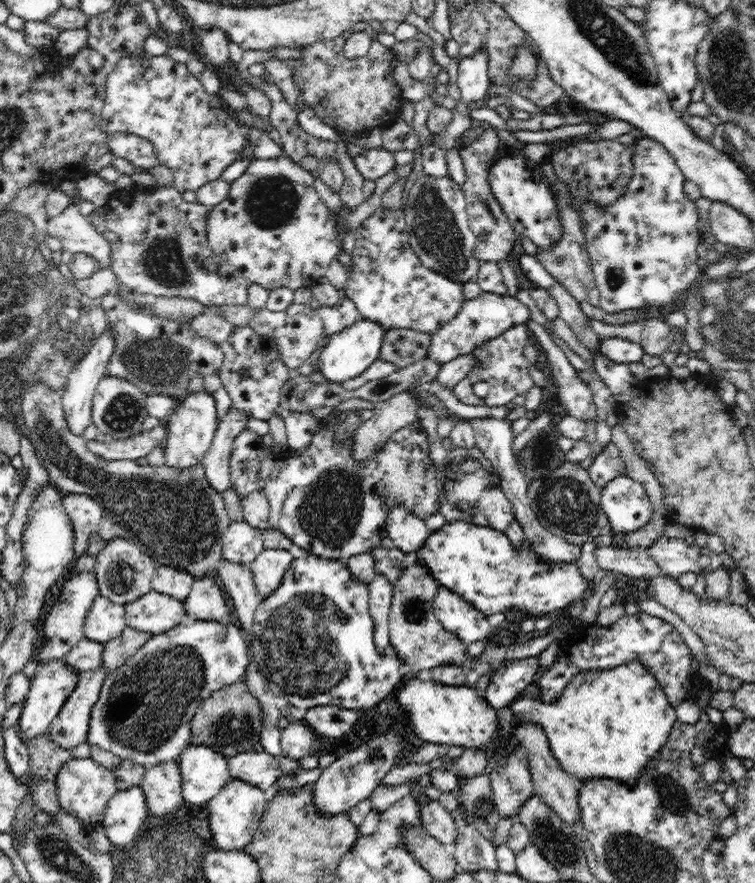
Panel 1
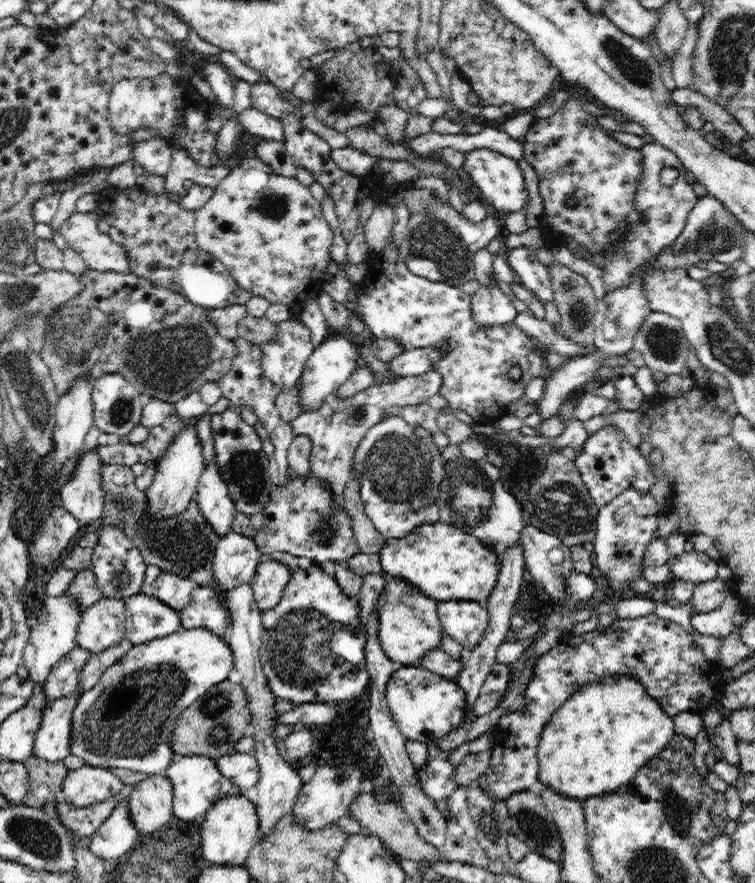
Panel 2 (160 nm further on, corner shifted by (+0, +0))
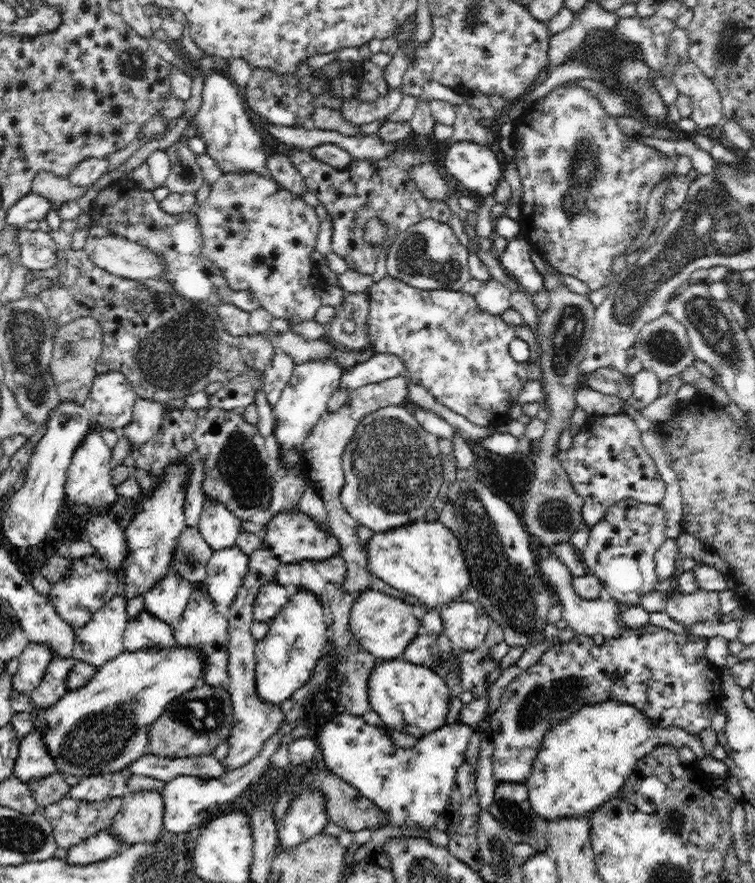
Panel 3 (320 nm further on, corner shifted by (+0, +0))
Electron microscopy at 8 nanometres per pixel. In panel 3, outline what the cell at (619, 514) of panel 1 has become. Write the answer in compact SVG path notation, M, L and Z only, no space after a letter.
M627 498L612 505L606 516L598 524L589 528L589 541L583 550L584 564L592 571L602 584L603 589L610 594L618 604L627 607L639 606L641 598L656 592L660 579L656 572L656 556L659 546L668 539L665 535L666 517L661 505L642 504L638 501Z

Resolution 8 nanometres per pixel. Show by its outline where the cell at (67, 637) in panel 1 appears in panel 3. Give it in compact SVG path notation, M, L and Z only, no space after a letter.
M30 643L18 656L19 667L11 676L11 687L17 694L30 695L42 682L46 666L52 660L52 651L44 646Z

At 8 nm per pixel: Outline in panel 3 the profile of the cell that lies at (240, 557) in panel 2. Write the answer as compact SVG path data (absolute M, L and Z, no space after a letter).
M236 545L212 553L212 557L206 568L207 578L202 585L206 587L207 594L216 605L229 608L232 606L233 600L236 599L236 594L242 587L244 578L246 577L248 563L248 555L242 554L242 551L240 551Z

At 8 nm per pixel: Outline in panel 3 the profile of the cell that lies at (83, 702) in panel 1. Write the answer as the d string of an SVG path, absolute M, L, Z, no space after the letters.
M33 730L20 741L12 775L18 781L28 784L54 773L56 763L50 753L46 753L42 733Z

